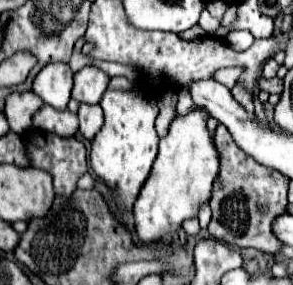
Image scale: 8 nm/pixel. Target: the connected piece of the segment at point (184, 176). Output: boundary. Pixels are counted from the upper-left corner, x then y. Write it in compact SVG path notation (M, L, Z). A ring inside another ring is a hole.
M195 107L185 115L177 115L169 125L169 133L159 141L159 155L153 163L151 175L133 205L135 229L143 243L169 239L185 219L197 217L201 203L209 201L211 185L221 163L207 129L207 119L209 113L201 107Z

